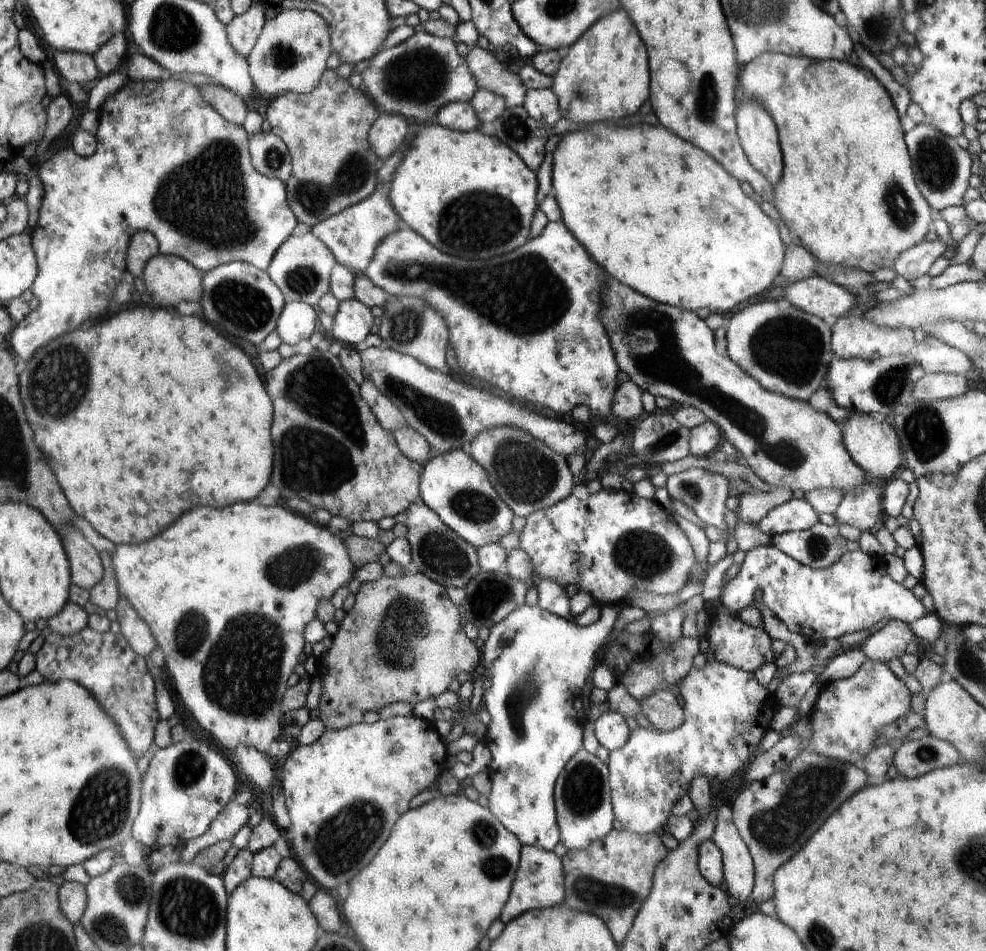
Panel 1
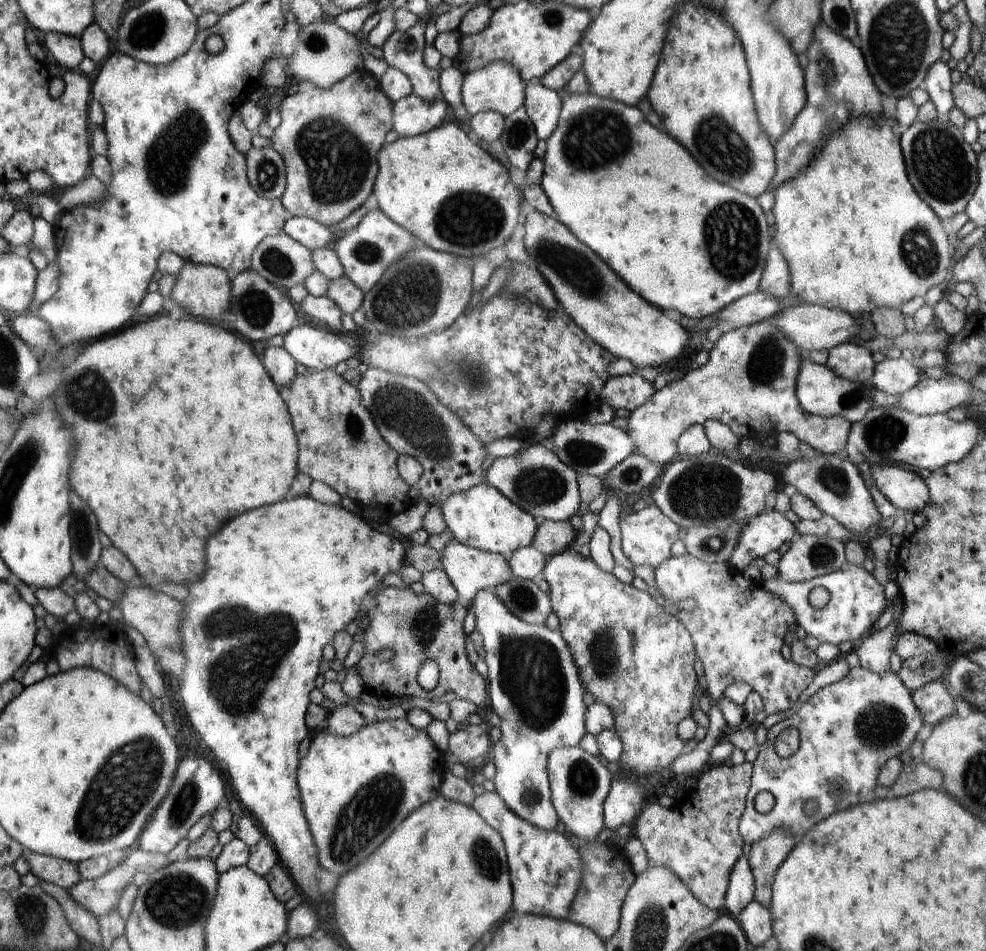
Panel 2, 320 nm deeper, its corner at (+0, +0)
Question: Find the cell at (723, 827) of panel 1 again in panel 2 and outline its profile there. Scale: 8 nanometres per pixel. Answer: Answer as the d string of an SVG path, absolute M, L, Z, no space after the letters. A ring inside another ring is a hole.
M743 855L730 872L725 908L732 916L738 917L753 901L755 901L754 876L749 866L749 859Z

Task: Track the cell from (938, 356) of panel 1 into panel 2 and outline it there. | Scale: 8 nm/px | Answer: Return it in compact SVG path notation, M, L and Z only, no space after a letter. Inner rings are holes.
M888 358L875 364L872 385L889 396L902 395L916 386L920 372L911 360Z

